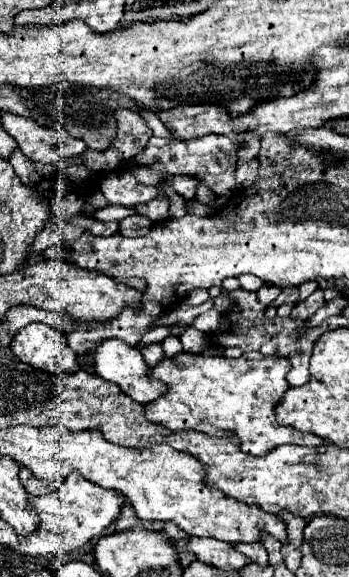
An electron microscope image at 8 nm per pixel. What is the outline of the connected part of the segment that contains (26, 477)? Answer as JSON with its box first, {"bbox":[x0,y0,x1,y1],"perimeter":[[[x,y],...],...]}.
{"bbox":[19,467,61,495],"perimeter":[[[21,467],[19,479],[21,479],[21,485],[27,489],[27,493],[31,493],[31,495],[45,495],[49,491],[55,491],[61,485],[61,481],[43,481],[43,479],[37,479],[27,467]]]}

